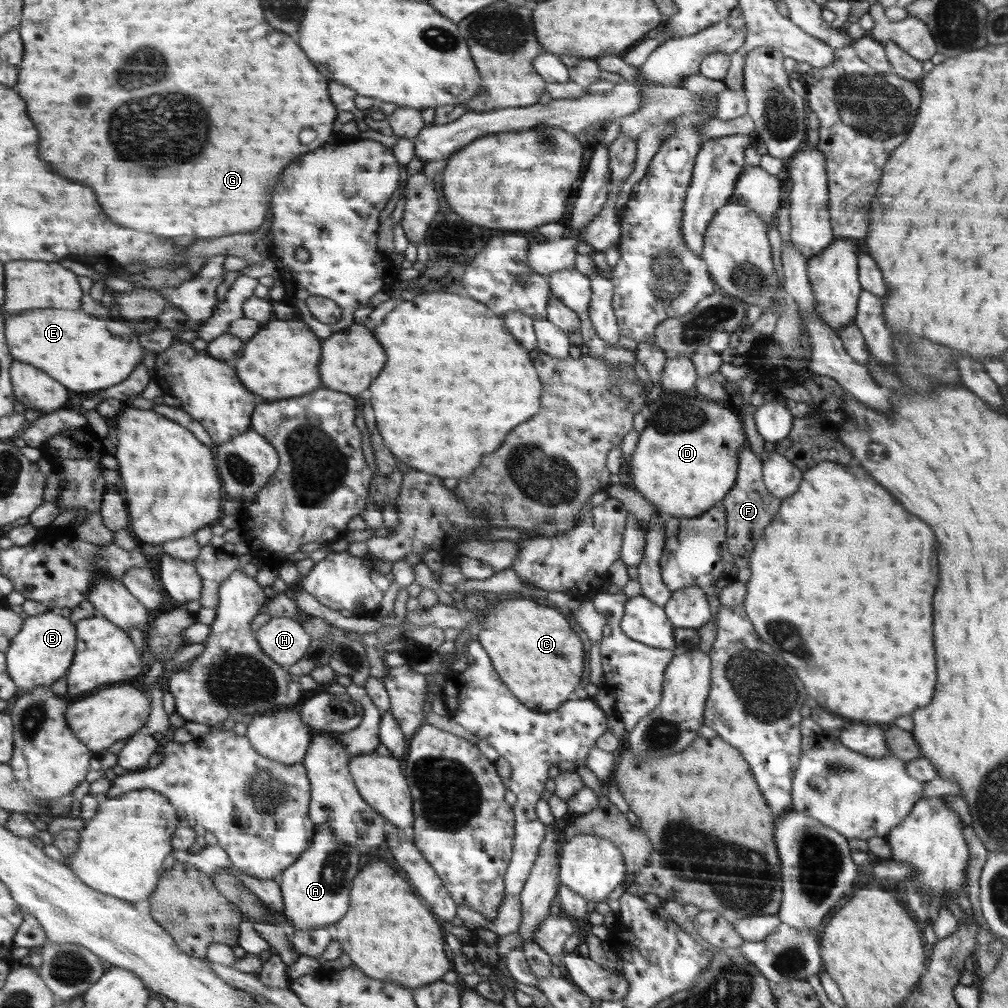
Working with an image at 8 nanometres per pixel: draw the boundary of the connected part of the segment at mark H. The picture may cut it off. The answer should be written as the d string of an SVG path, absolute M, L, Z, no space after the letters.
M272 617L255 634L264 654L286 668L304 657L311 643L300 621L288 617Z

